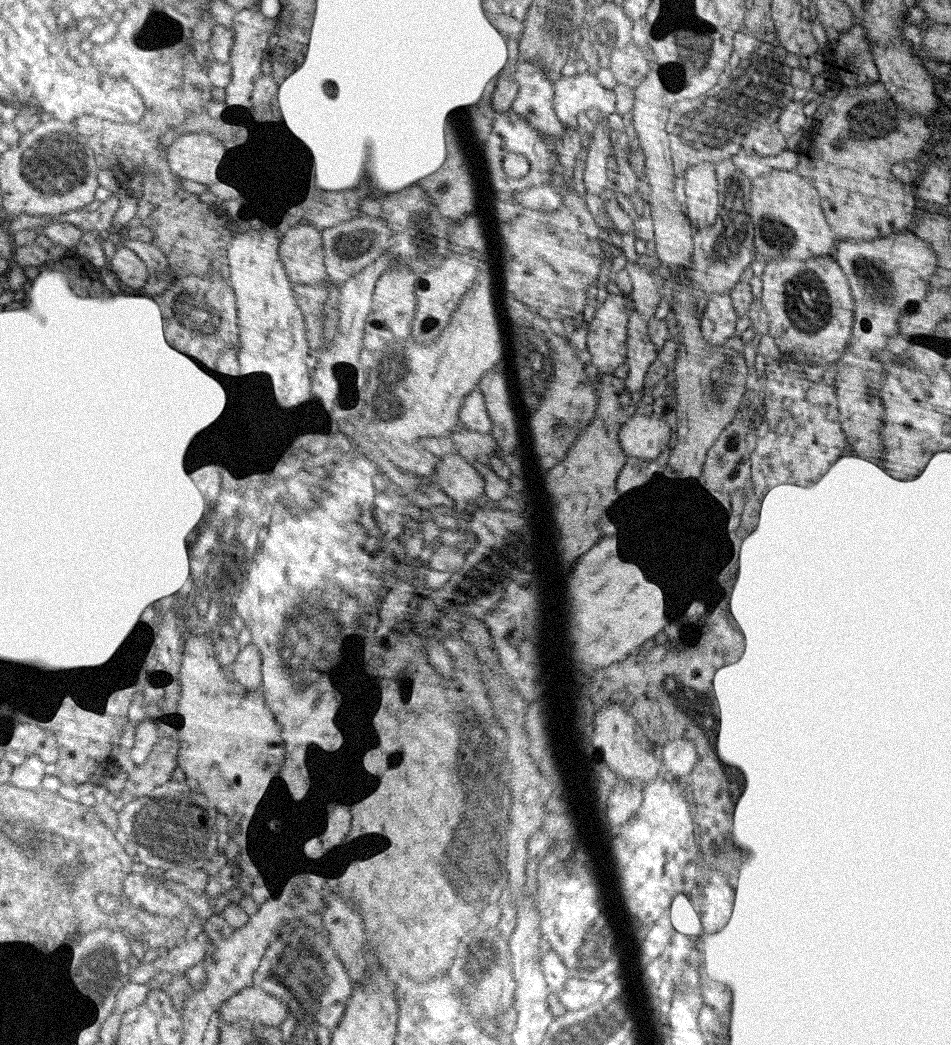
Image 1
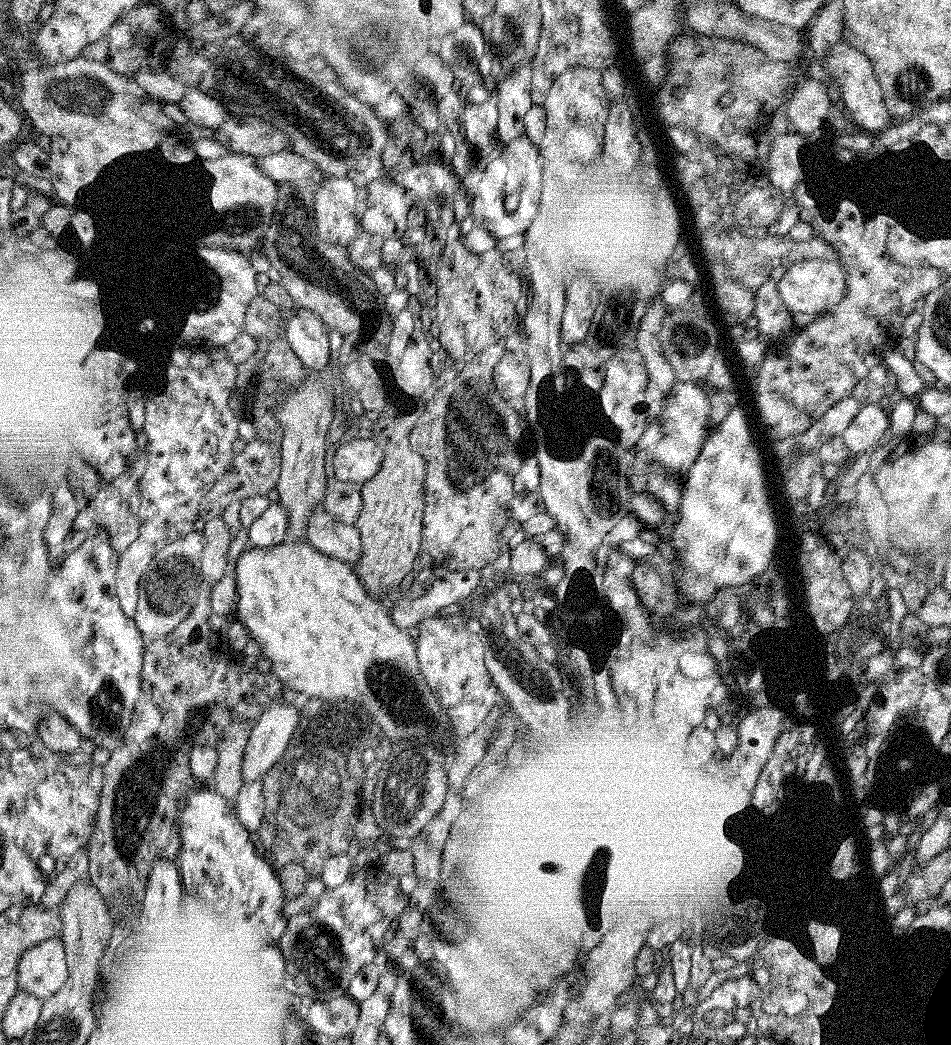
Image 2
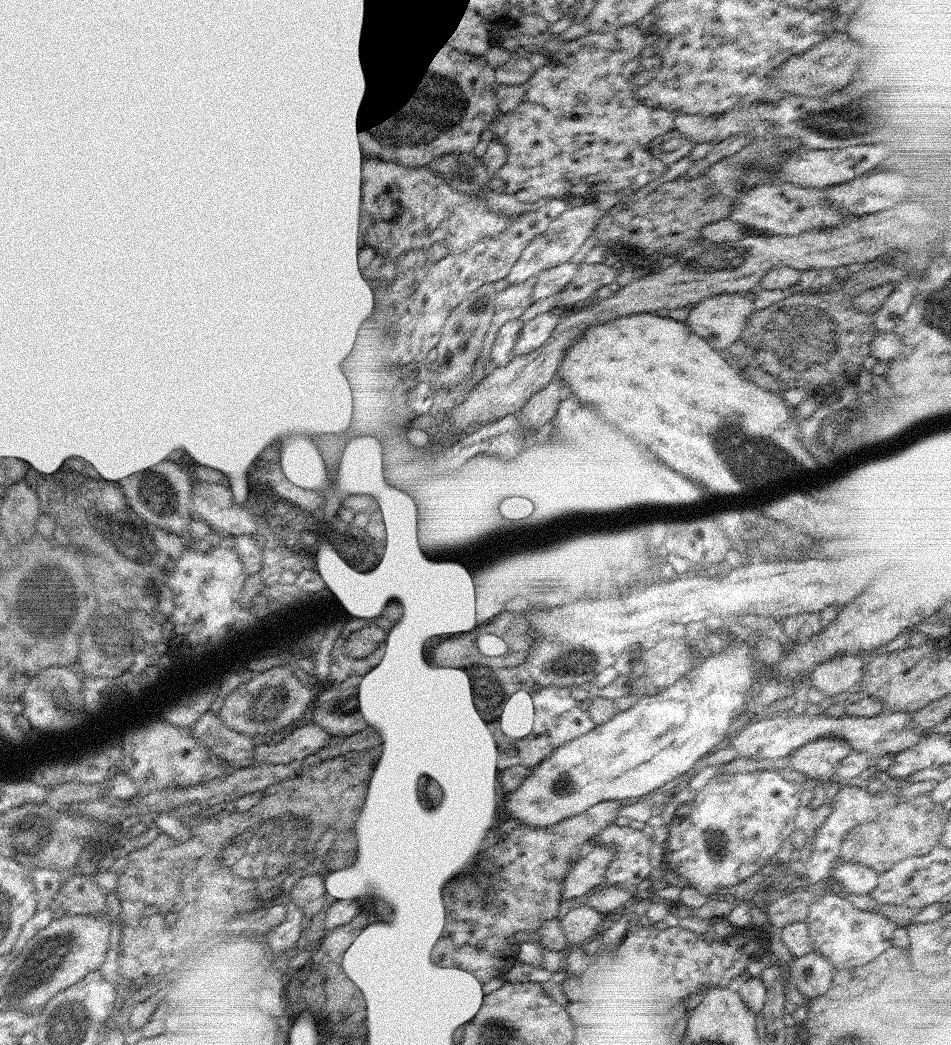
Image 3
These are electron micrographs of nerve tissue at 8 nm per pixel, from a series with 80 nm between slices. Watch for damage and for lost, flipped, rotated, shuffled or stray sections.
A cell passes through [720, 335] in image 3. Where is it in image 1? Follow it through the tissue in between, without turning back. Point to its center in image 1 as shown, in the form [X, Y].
[619, 738]

